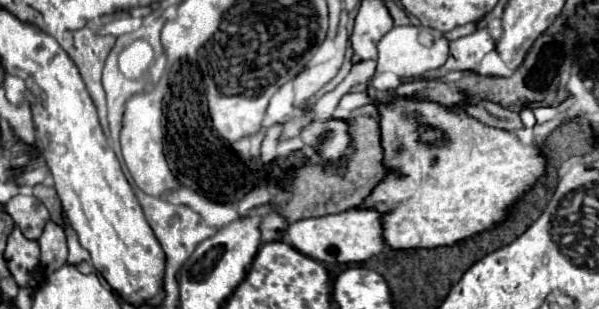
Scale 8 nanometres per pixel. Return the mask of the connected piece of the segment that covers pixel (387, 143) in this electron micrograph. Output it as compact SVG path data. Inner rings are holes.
M410 97L406 103L394 103L392 107L384 109L380 119L380 143L384 151L386 175L358 207L376 209L380 213L382 239L390 249L430 249L454 245L460 239L494 227L506 219L506 209L514 205L540 175L544 175L546 167L546 159L540 155L536 143L522 145L512 133L488 127L470 115L458 113L430 99ZM404 111L412 111L412 115L424 115L424 119L428 119L428 123L434 127L444 127L448 143L444 147L420 147L420 143L416 143L416 131L412 131L412 123L408 123L408 115L404 115ZM396 135L408 143L408 151L400 151L400 155L396 155Z

